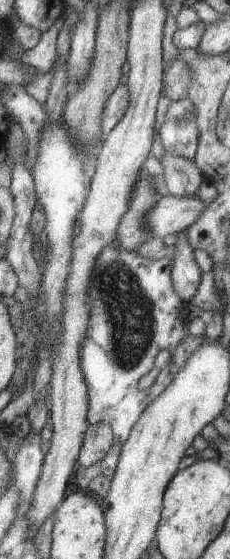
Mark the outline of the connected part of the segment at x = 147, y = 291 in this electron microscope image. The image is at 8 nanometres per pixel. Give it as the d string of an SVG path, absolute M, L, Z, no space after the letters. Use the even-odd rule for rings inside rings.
M116 244L103 248L95 260L95 268L91 272L91 284L89 284L89 298L91 298L91 312L89 312L89 328L85 338L81 340L79 356L81 356L81 370L83 370L87 384L87 396L89 396L89 409L87 412L88 423L102 421L109 424L113 432L113 444L111 451L103 460L91 467L76 466L73 482L85 493L93 492L102 499L106 499L109 493L113 476L121 455L121 448L131 435L133 426L143 414L143 410L155 400L171 382L178 369L173 364L173 352L179 348L181 340L185 340L188 333L190 320L181 316L181 312L187 308L187 304L179 298L173 287L172 270L175 264L172 259L161 258L150 260L134 251L120 249ZM162 350L167 350L169 366L165 366L159 372L158 378L152 388L140 391L138 383L141 378L153 368L155 356Z

